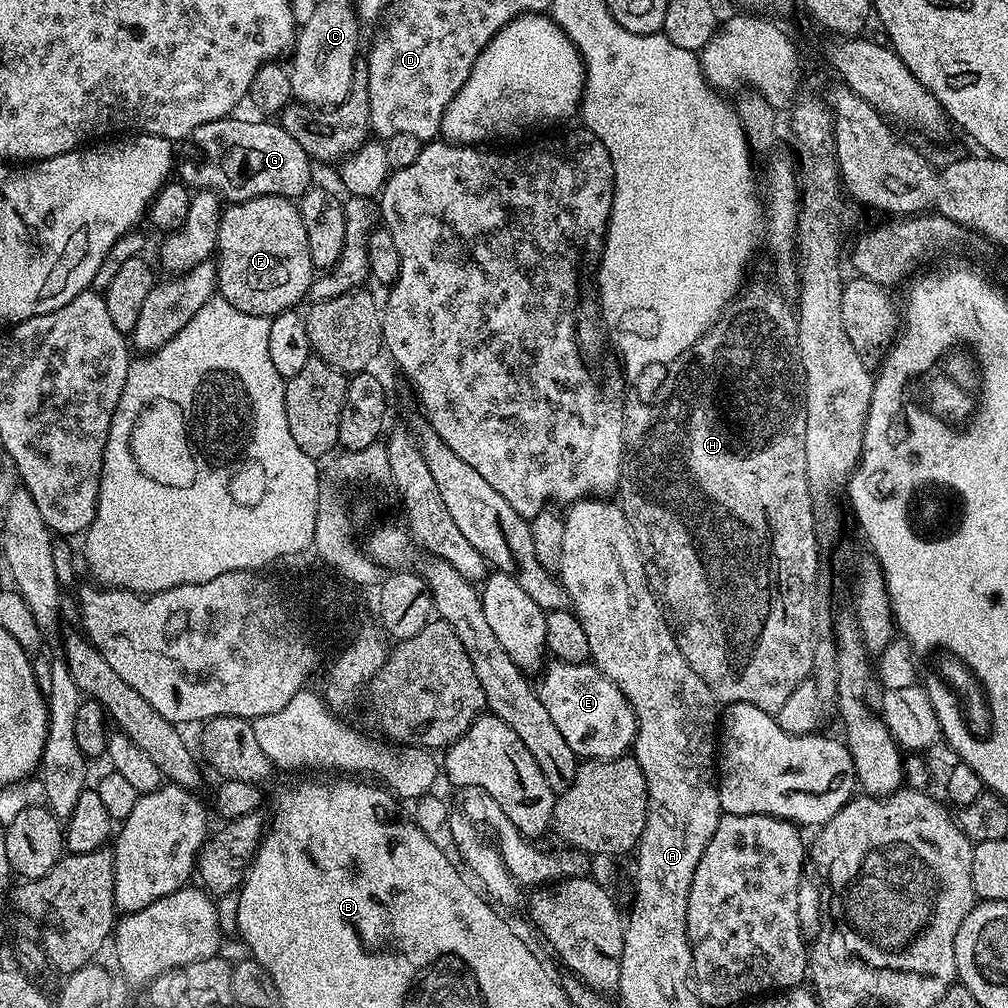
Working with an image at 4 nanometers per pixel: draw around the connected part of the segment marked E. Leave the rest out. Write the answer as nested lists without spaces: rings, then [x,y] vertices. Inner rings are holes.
[[[556,660],[548,669],[543,669],[544,677],[538,680],[538,691],[542,706],[550,713],[554,726],[558,726],[562,738],[574,750],[578,758],[589,760],[613,760],[625,755],[636,743],[636,711],[631,702],[624,697],[622,690],[610,678],[606,678],[596,669],[595,663],[571,664],[565,660]]]

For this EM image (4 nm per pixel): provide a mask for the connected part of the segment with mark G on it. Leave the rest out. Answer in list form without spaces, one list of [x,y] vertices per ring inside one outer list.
[[[239,116],[224,117],[222,119],[215,120],[214,122],[206,123],[205,126],[198,126],[198,130],[194,130],[191,136],[187,137],[183,141],[182,147],[178,152],[178,176],[183,183],[187,184],[189,189],[199,190],[205,189],[207,191],[213,191],[218,196],[222,197],[227,203],[236,203],[238,201],[249,201],[255,196],[276,196],[286,197],[291,200],[299,199],[305,192],[311,187],[312,180],[312,161],[306,154],[306,150],[302,149],[297,141],[290,134],[286,133],[286,130],[281,127],[278,122],[272,120],[264,120],[268,122],[254,122],[252,120],[244,120],[238,118]]]

